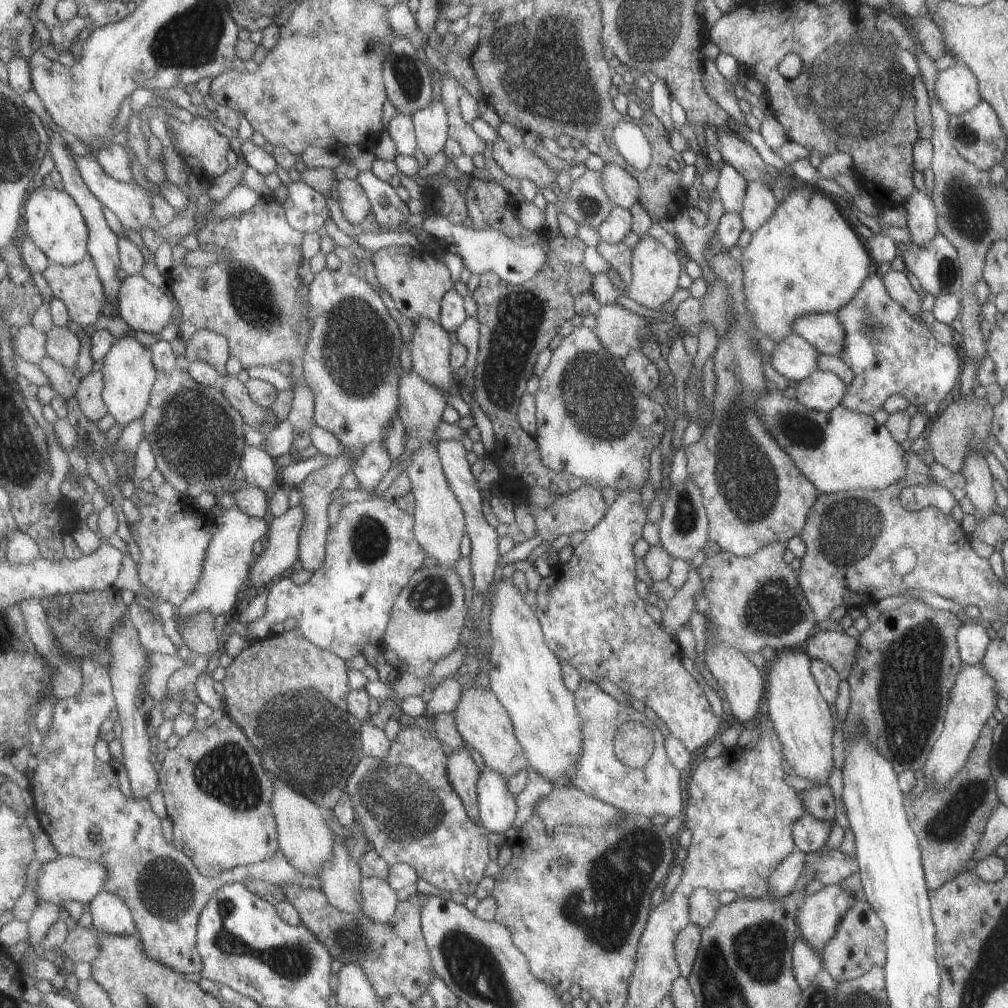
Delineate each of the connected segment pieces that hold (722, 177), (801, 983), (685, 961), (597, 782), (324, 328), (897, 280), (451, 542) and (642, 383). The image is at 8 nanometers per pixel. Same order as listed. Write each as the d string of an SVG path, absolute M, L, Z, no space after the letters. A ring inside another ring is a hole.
M727 163L720 164L718 171L715 194L719 196L719 202L725 211L738 214L748 182Z
M798 937L792 944L790 963L795 982L797 982L800 990L812 981L812 978L822 967L819 951L811 948Z
M688 922L675 935L673 950L674 959L678 966L678 976L687 978L690 973L699 946L700 932L701 929L698 926Z
M582 679L578 689L574 692L576 709L584 720L584 744L580 762L576 774L570 777L570 784L587 792L593 798L599 799L605 804L618 808L625 814L643 815L646 818L663 814L667 818L675 817L681 812L681 774L671 766L666 757L663 739L655 723L645 717L642 712L634 710L629 704L618 702L609 694L601 691L599 687L587 679ZM635 718L635 722L645 725L651 732L654 740L654 748L649 760L634 769L622 765L613 756L613 730L621 722L627 722Z
M343 266L337 270L323 269L314 275L309 285L309 312L312 322L310 337L301 358L303 378L315 393L315 426L330 430L346 446L345 453L360 452L354 464L353 472L358 481L358 488L371 492L379 486L385 474L394 463L384 447L384 430L398 415L400 406L400 380L404 373L399 361L401 354L401 330L391 312L387 310L383 298L373 290L373 286L362 275L352 274Z
M890 269L883 275L882 283L891 300L901 305L912 317L918 318L921 300L917 296L918 288L909 274Z
M428 442L422 444L413 454L411 454L410 465L406 468L412 489L411 492L416 495L416 512L412 515L416 520L415 536L420 545L437 561L437 565L441 565L446 569L454 569L459 556L461 556L461 540L467 532L467 520L464 513L464 507L457 498L456 492L452 489L450 482L445 474L438 446L435 443Z
M639 349L628 350L622 358L623 366L630 379L641 394L649 396L651 390L659 385L657 368Z

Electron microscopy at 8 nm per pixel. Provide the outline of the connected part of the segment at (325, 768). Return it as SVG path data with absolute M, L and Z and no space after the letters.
M297 626L290 631L283 631L281 634L270 634L269 636L250 642L248 647L241 651L235 657L232 663L225 669L225 678L222 681L225 690L225 711L231 715L235 722L241 726L249 740L253 742L253 746L257 746L257 750L261 750L261 756L264 760L264 766L273 776L289 782L295 790L304 794L306 797L313 799L319 806L325 810L331 810L337 806L337 802L341 800L341 794L346 792L347 780L349 780L349 770L353 772L358 762L364 757L364 750L361 746L362 721L359 720L348 707L348 694L352 692L349 689L347 681L347 661L341 658L333 651L322 649L320 646L313 644Z

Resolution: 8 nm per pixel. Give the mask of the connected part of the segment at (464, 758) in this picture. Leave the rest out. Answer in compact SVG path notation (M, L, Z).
M465 745L452 751L448 760L448 777L453 788L464 800L470 817L476 822L480 822L480 808L478 803L478 784L481 778L481 771L475 760L471 758L471 752Z

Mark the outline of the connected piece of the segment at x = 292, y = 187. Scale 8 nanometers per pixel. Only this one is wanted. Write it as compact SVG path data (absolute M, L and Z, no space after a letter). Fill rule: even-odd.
M294 177L288 185L285 207L288 223L304 233L316 232L329 218L329 206L323 193Z

